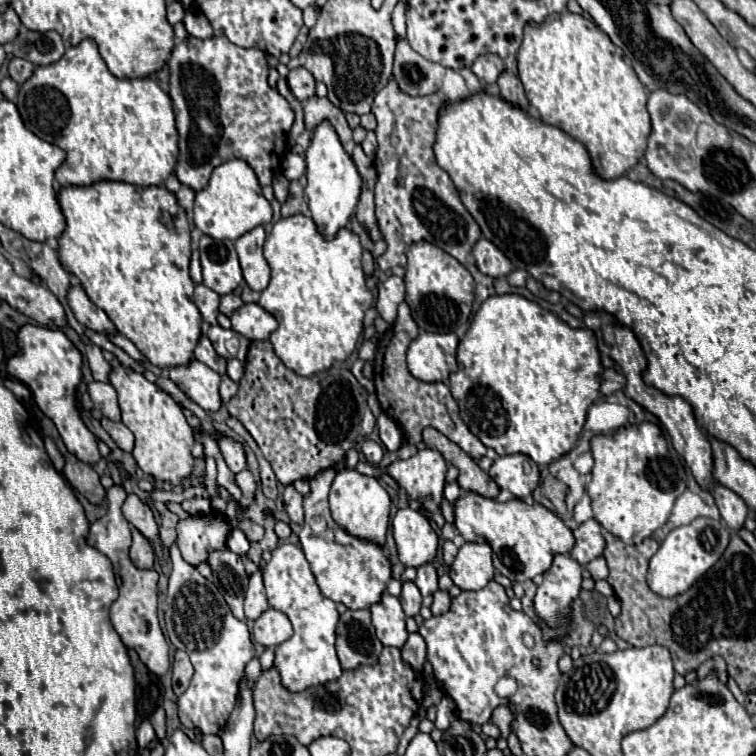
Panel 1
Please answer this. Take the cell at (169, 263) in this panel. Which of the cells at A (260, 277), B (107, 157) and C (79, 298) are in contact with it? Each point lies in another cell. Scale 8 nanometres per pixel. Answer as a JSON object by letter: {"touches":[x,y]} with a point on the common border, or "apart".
{"A":"apart","B":{"touches":[111,180]},"C":{"touches":[99,308]}}

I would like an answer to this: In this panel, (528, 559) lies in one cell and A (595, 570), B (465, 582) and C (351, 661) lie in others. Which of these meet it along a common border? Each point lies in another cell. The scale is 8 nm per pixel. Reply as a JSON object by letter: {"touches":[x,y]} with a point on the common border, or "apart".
{"A":"apart","B":{"touches":[491,550]},"C":"apart"}

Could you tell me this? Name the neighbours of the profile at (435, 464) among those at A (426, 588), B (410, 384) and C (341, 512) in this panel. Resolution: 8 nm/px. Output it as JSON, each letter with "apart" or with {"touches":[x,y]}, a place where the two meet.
{"A":"apart","B":{"touches":[409,457]},"C":{"touches":[366,474]}}

